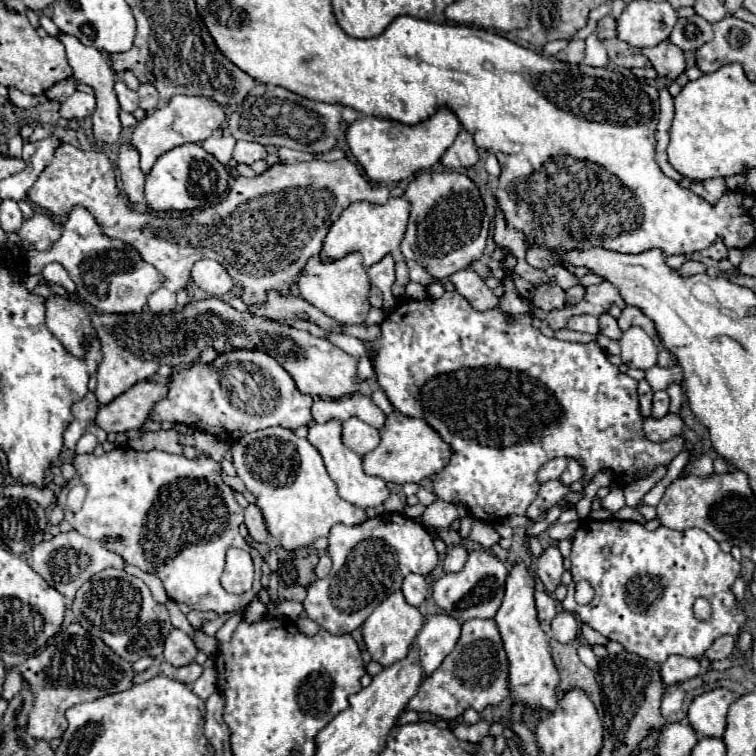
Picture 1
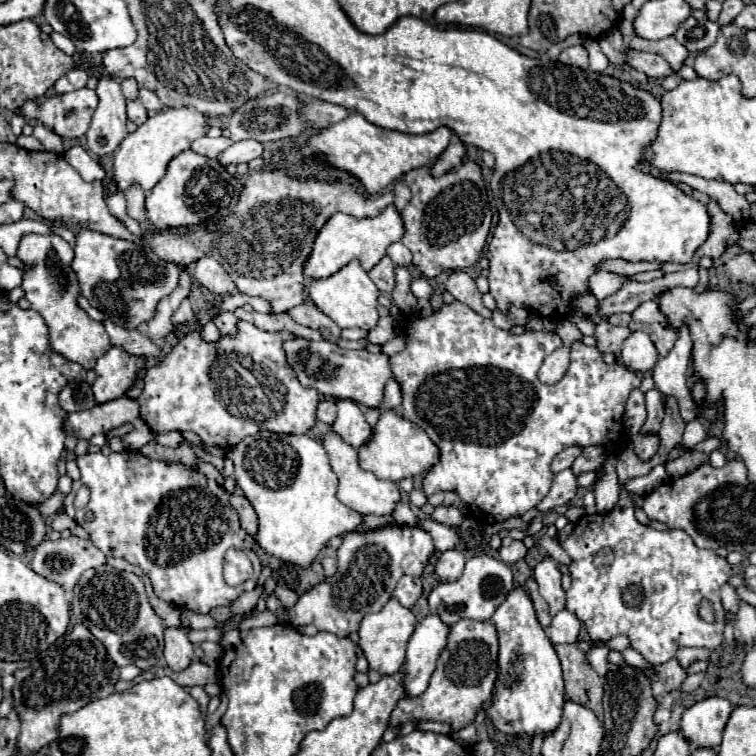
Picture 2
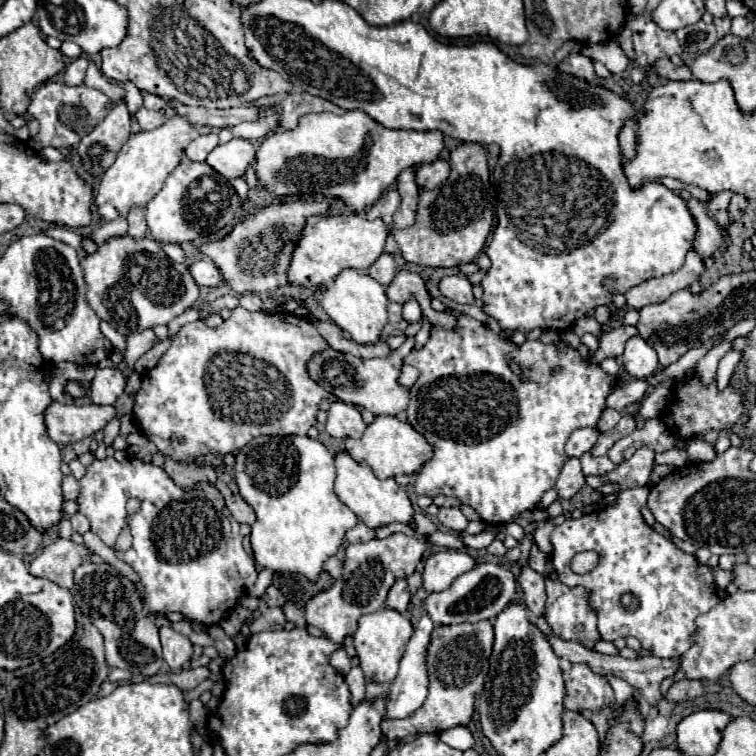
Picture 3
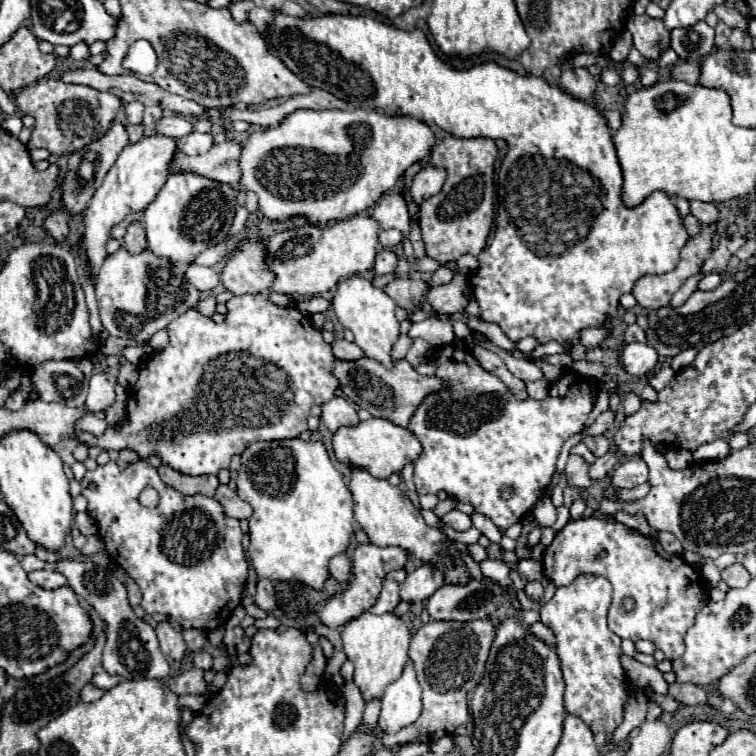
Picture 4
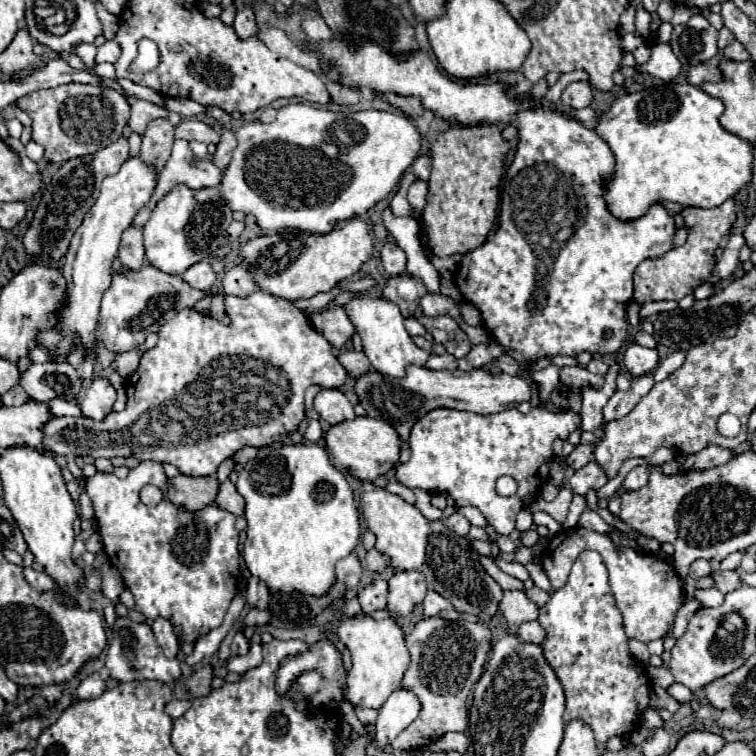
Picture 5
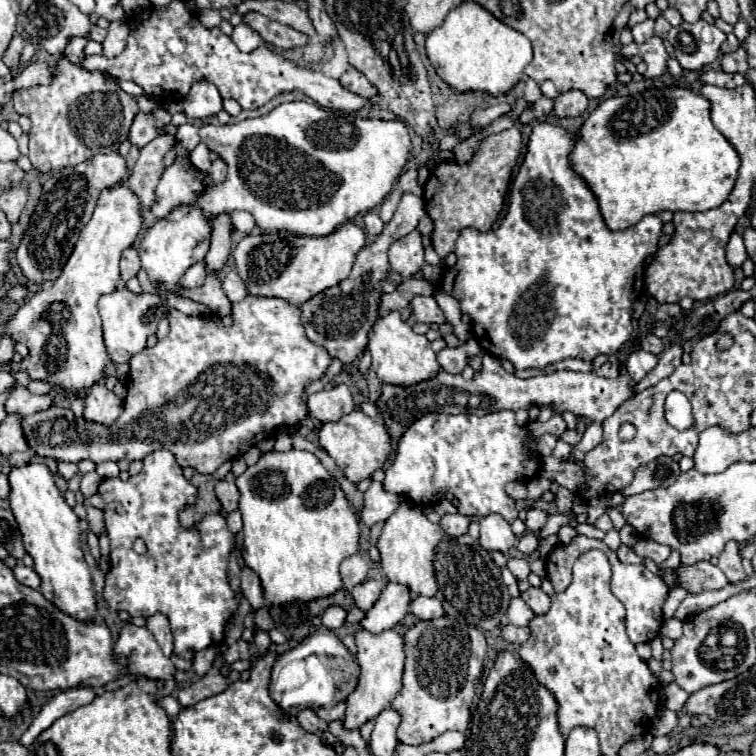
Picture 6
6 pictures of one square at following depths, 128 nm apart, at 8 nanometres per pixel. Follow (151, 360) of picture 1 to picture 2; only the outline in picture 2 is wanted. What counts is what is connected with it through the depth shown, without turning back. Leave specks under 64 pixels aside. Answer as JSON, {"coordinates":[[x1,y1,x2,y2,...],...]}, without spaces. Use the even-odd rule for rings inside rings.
{"coordinates":[[222,312,220,316,214,316,214,320,216,320,222,336,228,336,228,332,236,332,236,320,238,318,232,312],[304,338,290,340,284,344,288,364,298,374,298,380,304,386,316,388,322,396,346,398,352,402,360,402,366,408,382,408,384,402,384,386,392,378,392,370,388,364,388,354,370,354,366,350,344,350,338,344,328,340,310,342],[112,346,98,362,96,362,96,382,92,384,94,398,98,404,122,398,126,390,136,380,136,372,144,366,142,356,132,356,116,346]]}

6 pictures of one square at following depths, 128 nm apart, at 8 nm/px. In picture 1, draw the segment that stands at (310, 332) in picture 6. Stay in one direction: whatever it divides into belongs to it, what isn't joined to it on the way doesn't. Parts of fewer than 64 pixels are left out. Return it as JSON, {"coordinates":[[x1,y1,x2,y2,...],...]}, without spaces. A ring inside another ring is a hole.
{"coordinates":[[462,130,454,144,444,152,444,156,440,158,440,162,450,168,450,170,462,170,468,168,472,164,478,162,478,148,474,146,474,138,472,134,468,134,466,130]]}

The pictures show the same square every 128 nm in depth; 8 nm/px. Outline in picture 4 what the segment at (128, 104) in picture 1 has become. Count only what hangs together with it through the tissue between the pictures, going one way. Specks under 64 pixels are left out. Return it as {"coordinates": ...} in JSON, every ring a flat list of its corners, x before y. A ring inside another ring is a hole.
{"coordinates":[[170,116,170,118,162,118,158,124,158,132,164,136,170,136,174,140,180,140,184,136,188,136,190,132,194,132,194,124,190,122,190,118,184,116]]}

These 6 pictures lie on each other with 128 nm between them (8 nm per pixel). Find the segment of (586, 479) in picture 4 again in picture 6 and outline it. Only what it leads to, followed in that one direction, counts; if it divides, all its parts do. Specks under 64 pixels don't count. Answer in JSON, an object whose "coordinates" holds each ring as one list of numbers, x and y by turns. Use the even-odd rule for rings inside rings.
{"coordinates":[[590,424,584,434,582,434,582,440,572,448,572,458,576,462,580,462,584,458,586,452,590,452,592,448,596,448,598,444,602,442,602,426,600,424]]}

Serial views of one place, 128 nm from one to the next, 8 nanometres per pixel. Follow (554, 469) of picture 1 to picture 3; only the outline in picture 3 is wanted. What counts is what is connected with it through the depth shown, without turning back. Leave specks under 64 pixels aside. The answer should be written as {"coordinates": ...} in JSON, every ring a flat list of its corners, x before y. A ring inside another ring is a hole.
{"coordinates":[[596,426,592,428,578,428,572,432,570,440,566,442,566,456,576,456,580,458,584,452,588,452,600,436,600,430]]}

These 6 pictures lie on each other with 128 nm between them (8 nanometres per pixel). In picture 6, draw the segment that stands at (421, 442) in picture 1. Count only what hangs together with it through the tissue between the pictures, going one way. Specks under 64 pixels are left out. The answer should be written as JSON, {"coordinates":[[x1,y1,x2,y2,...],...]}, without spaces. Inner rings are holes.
{"coordinates":[[352,410,350,414,342,416,336,422,324,422,318,430,318,440,320,440,320,446,342,468,346,478,354,484,358,484,364,478,370,478,378,468,382,468,392,450,386,426,380,420,372,420,362,410]]}

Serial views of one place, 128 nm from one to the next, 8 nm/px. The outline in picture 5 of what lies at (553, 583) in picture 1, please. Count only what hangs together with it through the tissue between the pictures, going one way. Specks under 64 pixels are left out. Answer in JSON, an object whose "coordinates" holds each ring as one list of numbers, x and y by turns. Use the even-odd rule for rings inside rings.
{"coordinates":[[594,550,580,552,576,558,570,578,564,588,556,590,550,602,540,608,538,616,540,626,546,630,546,638,542,640,542,652,548,666,556,672,558,680,562,682,564,696,566,696,566,710,564,722,582,720,586,722,596,736,600,754,606,752,606,742,612,736,628,736,634,728,640,726,646,708,650,706,650,680,644,670,640,670,640,662,628,650,628,636,624,632,622,614,614,602,614,596,608,586,608,570,602,562,602,556]]}

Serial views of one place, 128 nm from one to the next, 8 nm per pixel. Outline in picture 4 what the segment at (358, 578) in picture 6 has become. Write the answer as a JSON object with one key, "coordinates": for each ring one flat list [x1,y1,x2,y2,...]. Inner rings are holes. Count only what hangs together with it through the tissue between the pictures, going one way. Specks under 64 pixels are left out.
{"coordinates":[[344,554,334,556,334,558,330,560,330,574,332,574,340,584,350,582,350,578,352,578,352,564,350,564,348,556,344,556]]}

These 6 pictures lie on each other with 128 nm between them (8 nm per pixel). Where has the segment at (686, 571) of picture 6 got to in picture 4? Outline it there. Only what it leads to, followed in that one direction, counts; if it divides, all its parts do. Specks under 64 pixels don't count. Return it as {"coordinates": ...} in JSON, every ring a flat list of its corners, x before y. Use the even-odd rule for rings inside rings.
{"coordinates":[[732,564,730,568,722,570,722,580,730,588,744,588,744,584,748,584,748,580,750,580,750,574,742,564]]}

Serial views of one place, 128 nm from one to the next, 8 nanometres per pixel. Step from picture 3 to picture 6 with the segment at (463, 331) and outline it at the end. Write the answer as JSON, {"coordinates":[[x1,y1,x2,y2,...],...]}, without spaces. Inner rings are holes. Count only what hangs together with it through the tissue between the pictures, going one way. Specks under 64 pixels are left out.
{"coordinates":[[494,412,488,416,474,416,474,414,428,414,412,422,404,434,400,436,396,444,396,458,392,466,386,470,386,476,382,480,382,486,386,492,394,492,398,496,410,498,416,506,434,506,440,498,446,494,454,494,460,502,458,512,464,516,482,518,488,514,500,514,508,522,518,518,518,510,514,506,514,500,506,494,504,486,512,480,526,480,534,478,538,474,538,458,532,458,524,454,524,442,532,438,540,438,542,434,550,432,554,436,560,436,566,430,566,422,562,416,552,416,548,422,528,422,524,428,516,424,514,412]]}

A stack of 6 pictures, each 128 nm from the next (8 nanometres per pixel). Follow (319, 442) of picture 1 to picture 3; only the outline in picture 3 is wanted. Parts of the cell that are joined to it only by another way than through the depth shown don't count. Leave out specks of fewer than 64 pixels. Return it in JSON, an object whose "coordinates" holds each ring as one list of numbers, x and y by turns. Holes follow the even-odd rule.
{"coordinates":[[346,452,336,454,336,472,338,472,336,488,334,488,336,494,358,516,358,520,364,522,368,528,376,530,380,526,388,526,394,522,400,522,400,524,412,522,412,516,414,516,412,502,410,502,408,494,404,492,404,488,394,482,394,478,378,480,370,466,358,464]]}

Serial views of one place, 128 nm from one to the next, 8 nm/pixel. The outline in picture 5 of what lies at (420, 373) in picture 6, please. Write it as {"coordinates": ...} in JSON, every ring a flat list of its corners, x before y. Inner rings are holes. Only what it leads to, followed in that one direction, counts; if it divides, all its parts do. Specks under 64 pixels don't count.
{"coordinates":[[354,298,346,304,346,312,350,314,350,320,356,326,356,332,362,338,364,354,368,356,372,368,384,376,390,378,402,378,406,376,406,366,416,364,424,366,430,354,422,348,418,348,412,342,412,336,404,328,404,316,400,314,398,306,384,300,384,298]]}

